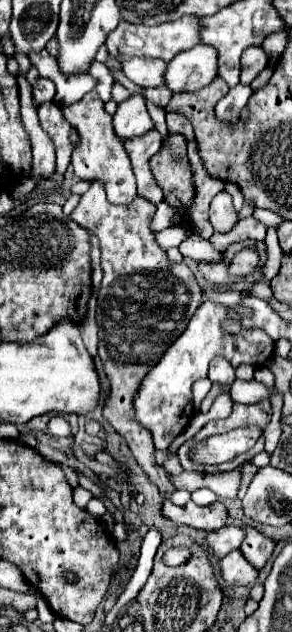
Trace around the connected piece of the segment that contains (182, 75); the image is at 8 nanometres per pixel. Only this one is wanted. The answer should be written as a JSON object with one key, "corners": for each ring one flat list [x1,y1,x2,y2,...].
{"corners":[[194,45,178,53,164,71,164,85,174,91,196,91,216,77,216,51,208,45]]}

